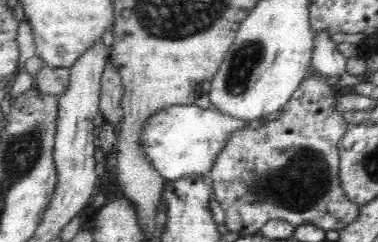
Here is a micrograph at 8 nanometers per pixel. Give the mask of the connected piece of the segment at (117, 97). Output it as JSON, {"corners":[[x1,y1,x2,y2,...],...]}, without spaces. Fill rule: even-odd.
{"corners":[[107,62,102,78,100,78,99,111,102,112,105,121,112,122,114,126,120,126,123,118,121,102,124,94,124,85,118,70,112,63]]}

